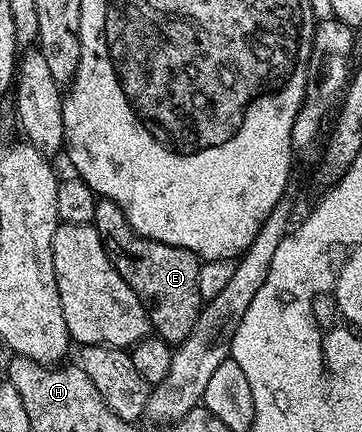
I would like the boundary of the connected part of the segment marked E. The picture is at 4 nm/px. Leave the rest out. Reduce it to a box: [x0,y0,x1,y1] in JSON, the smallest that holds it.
[92,198,202,346]

